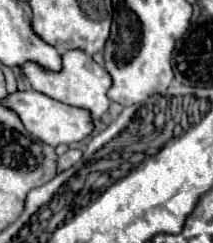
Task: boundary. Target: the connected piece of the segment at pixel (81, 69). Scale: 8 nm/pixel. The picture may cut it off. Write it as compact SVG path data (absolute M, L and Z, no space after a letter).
M68 50L62 54L62 70L60 72L52 72L52 70L44 70L40 64L36 62L24 62L22 66L18 66L18 74L22 74L26 78L26 82L36 90L42 92L58 102L70 104L70 106L78 106L78 108L88 108L92 112L92 118L100 118L108 106L108 90L112 86L112 78L108 78L108 72L96 64L92 60L92 56L88 56L82 50Z

